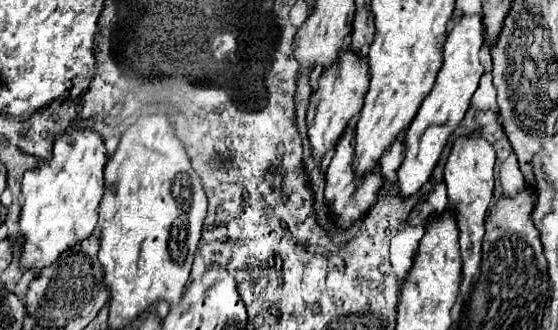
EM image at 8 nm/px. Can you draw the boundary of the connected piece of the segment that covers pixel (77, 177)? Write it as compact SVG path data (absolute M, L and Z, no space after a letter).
M75 130L61 134L53 144L53 158L39 168L25 172L21 194L25 198L19 232L23 246L19 266L39 276L43 268L57 262L57 258L71 246L85 240L97 224L97 206L103 196L103 168L105 144L93 130Z

